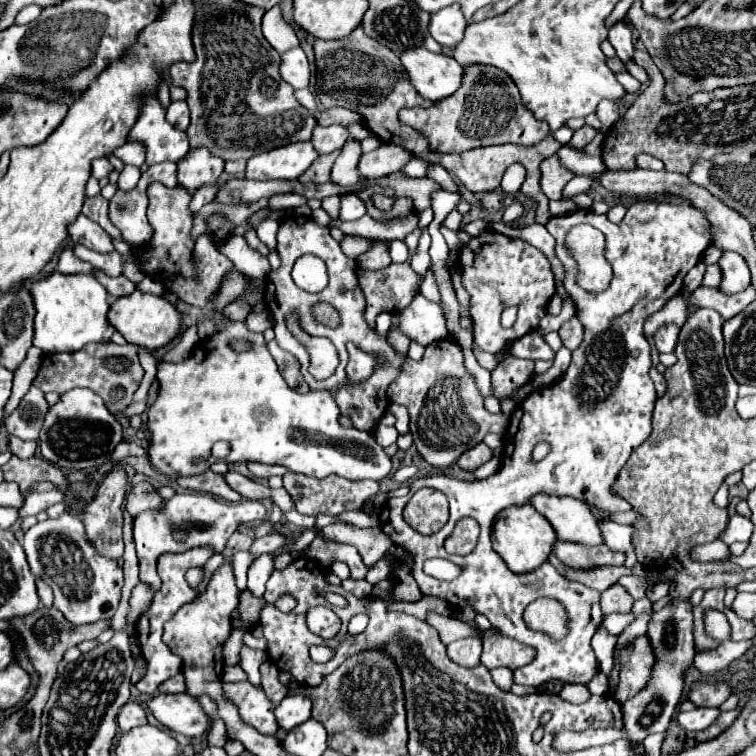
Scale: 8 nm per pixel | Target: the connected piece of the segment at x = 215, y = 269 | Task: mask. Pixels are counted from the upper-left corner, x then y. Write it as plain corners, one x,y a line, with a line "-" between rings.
200,236
196,240
196,264
200,266
200,280
190,280
182,276
174,276
166,282
170,290
174,290
180,300
204,308
204,304
212,304
216,292
220,292
220,284
224,284
224,276
234,270
234,264
216,250
208,236

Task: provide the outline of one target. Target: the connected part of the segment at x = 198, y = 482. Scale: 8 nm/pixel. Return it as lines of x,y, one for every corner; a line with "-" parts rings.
212,470
196,474
196,476
178,476
176,478
178,486
188,488
188,490
196,490
196,492
208,492
212,496
220,496
228,502
240,502
242,496
238,492
234,492
226,480
220,474
214,474

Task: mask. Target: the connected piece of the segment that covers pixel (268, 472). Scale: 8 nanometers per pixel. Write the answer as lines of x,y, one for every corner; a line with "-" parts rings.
250,462
250,464
248,464
248,470
250,470
256,478
270,478
270,476
274,476
274,474
284,476
284,474
288,472
284,466
264,466
264,464
260,464
260,462

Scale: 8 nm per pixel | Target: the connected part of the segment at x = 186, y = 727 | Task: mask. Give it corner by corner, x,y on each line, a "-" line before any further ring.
158,694
146,702
152,716
172,732
204,738
208,730
208,718
200,710
198,702
190,694

